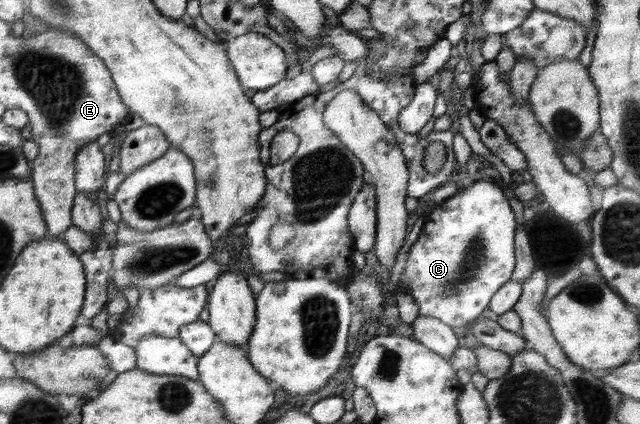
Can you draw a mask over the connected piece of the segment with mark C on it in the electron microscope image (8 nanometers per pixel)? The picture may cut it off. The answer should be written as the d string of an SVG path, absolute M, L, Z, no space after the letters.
M477 180L472 186L465 187L460 193L456 193L449 199L436 205L430 213L424 215L425 222L421 233L419 234L417 240L412 244L408 256L407 263L405 264L405 271L397 283L395 289L391 289L391 292L394 294L397 291L405 291L408 295L413 297L415 304L420 308L418 314L421 316L430 316L436 319L441 320L445 324L448 324L450 327L460 327L467 322L473 322L475 316L479 316L489 300L495 296L497 292L502 288L502 285L505 285L507 282L512 280L512 274L515 272L516 268L516 245L515 245L515 236L516 228L518 224L515 222L515 214L511 210L511 204L507 202L505 198L505 192L495 184L493 181L480 181Z

